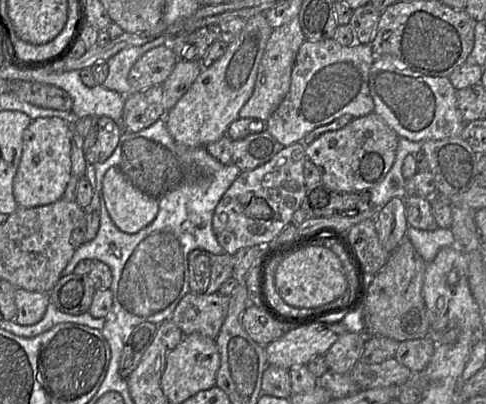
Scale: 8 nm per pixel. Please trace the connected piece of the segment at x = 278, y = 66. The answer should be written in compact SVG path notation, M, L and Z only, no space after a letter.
M298 16L272 30L261 58L253 93L238 113L239 119L257 119L266 122L287 95L293 65L301 45L305 42Z

